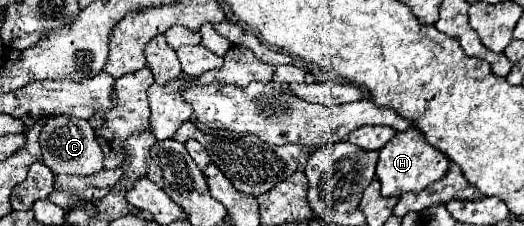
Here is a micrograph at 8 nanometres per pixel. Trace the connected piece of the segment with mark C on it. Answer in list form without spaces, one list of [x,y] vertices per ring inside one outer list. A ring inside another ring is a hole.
[[[51,116],[41,130],[39,142],[43,150],[43,164],[49,166],[53,174],[89,176],[103,170],[103,152],[87,120],[79,120],[75,116]]]

